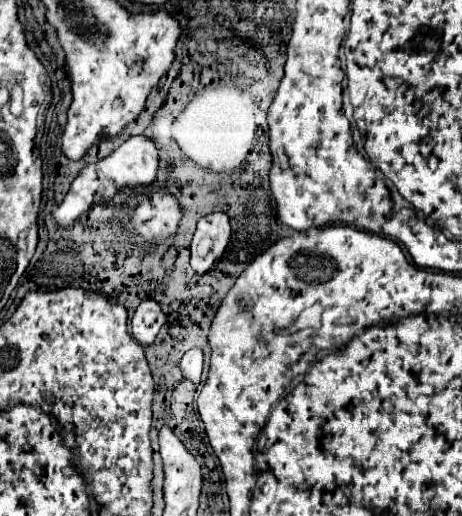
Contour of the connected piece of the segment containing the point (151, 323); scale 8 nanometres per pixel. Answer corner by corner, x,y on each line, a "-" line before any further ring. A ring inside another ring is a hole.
143,300
131,318
131,332
141,346
151,346
155,344
155,336
163,322
165,316
159,304
155,300

